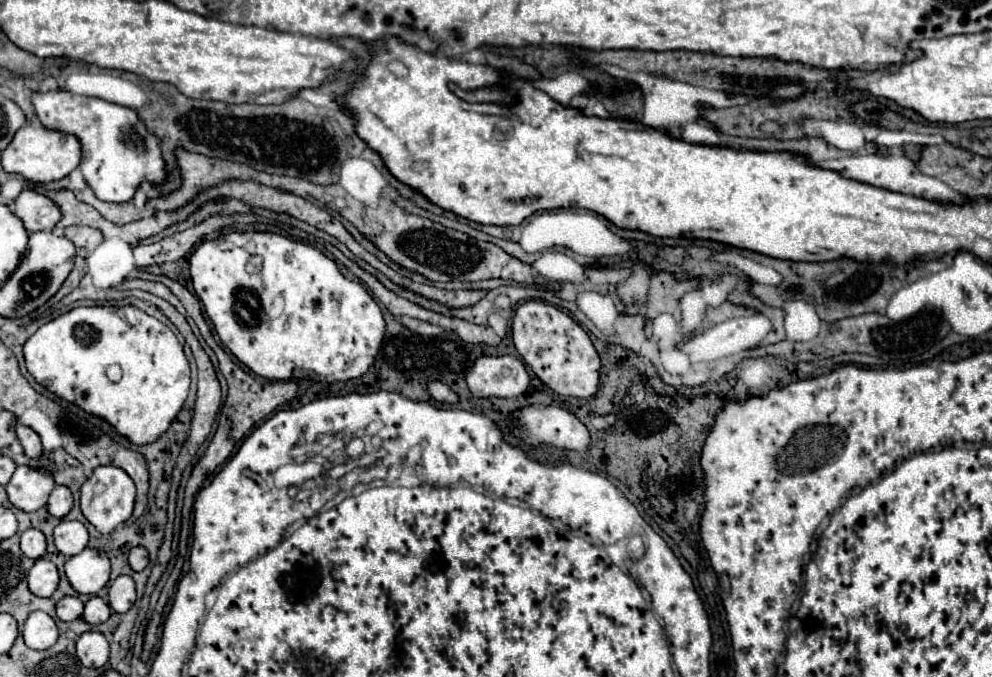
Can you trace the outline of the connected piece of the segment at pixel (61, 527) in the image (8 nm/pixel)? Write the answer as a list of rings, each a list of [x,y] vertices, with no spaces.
[[[63,520],[61,524],[55,526],[55,546],[61,554],[65,554],[67,558],[69,556],[75,556],[79,554],[81,550],[87,548],[87,542],[89,542],[89,532],[87,528],[77,522],[77,520]]]

